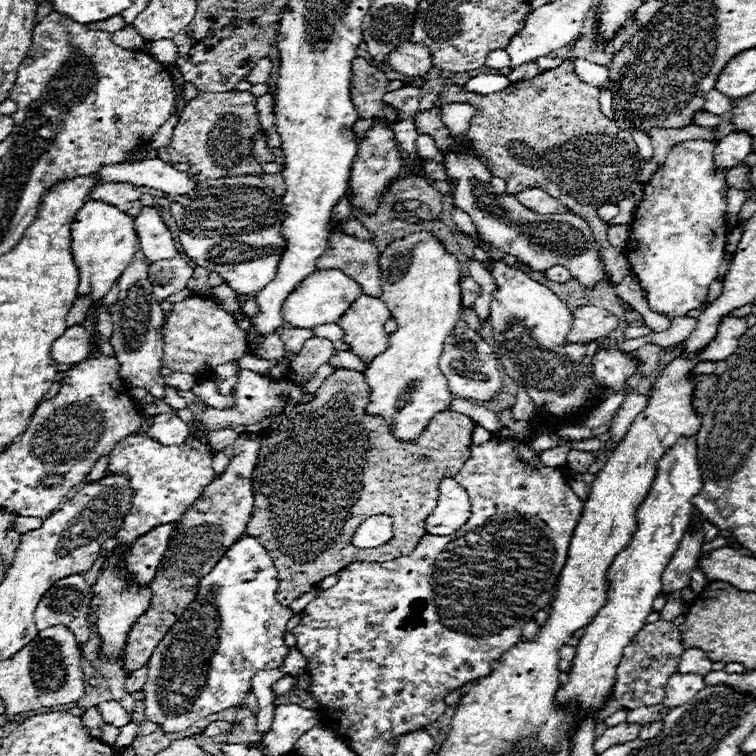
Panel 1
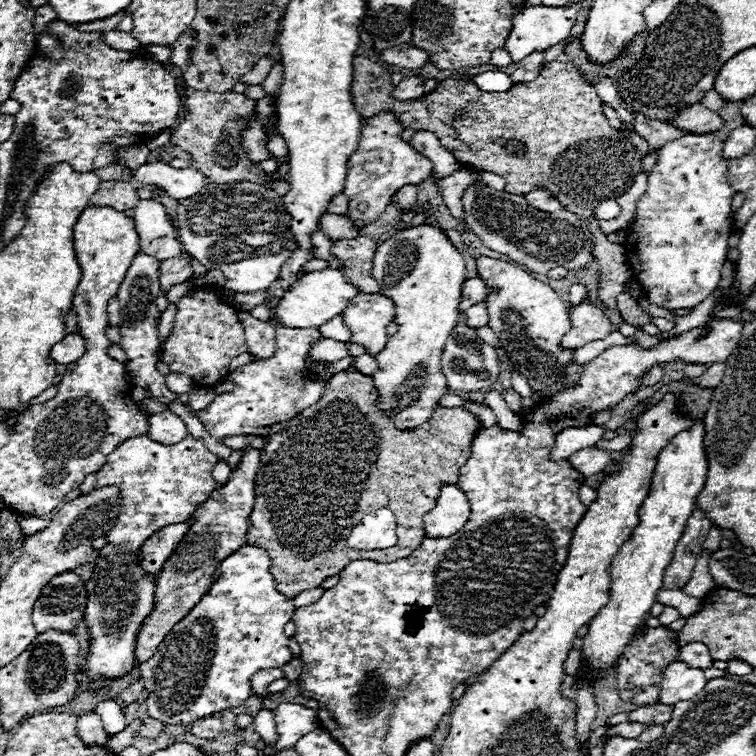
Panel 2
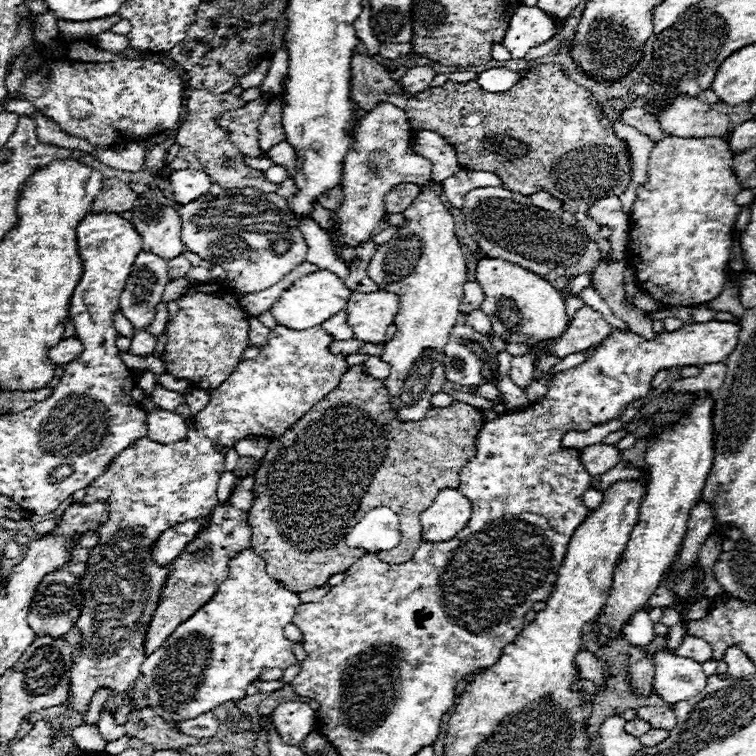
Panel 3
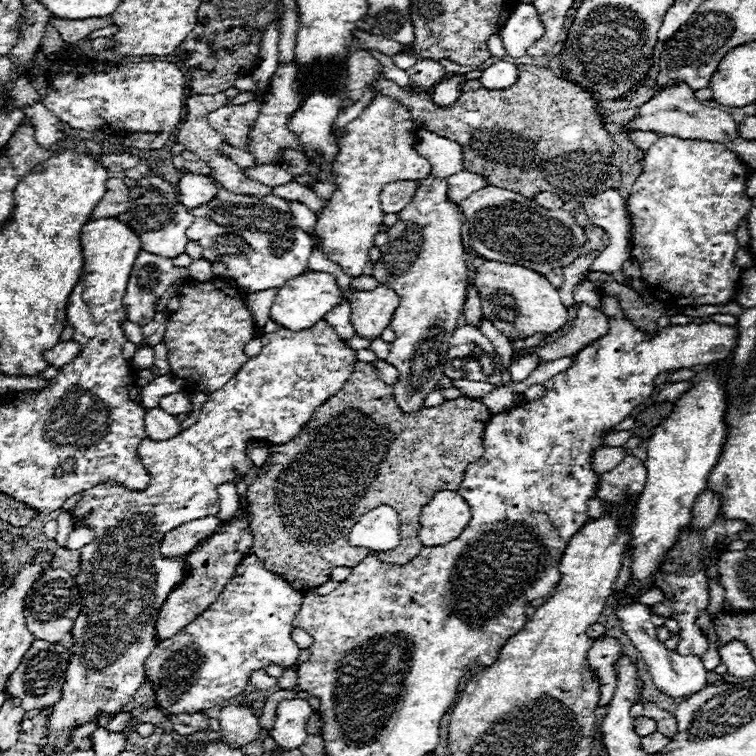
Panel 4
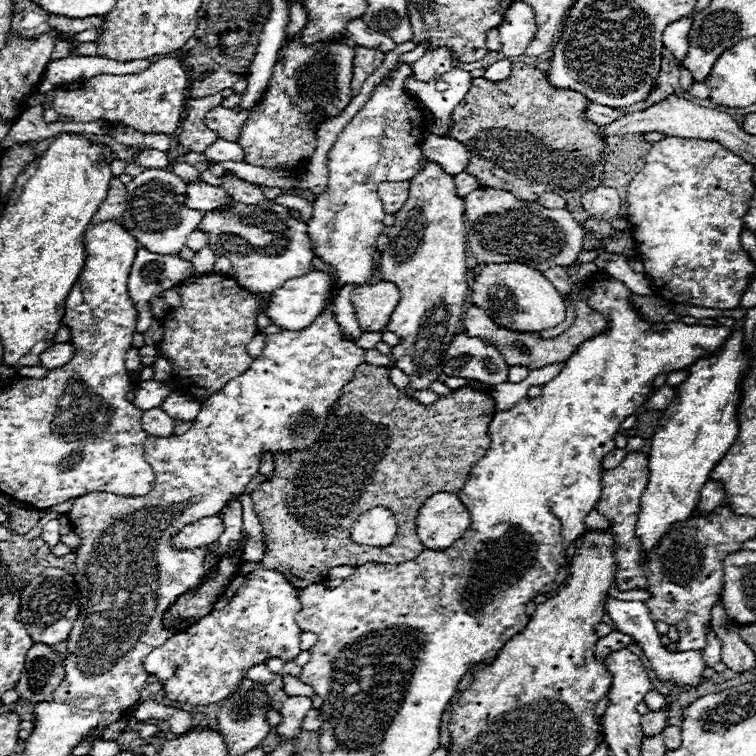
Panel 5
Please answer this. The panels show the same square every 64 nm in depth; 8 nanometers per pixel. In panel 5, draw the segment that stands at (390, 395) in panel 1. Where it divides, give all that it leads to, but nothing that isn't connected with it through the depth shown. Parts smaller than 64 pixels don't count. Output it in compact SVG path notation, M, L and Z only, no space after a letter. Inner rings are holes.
M424 158L424 170L410 178L408 184L408 200L394 214L396 224L386 228L390 244L378 266L382 278L396 282L400 288L400 302L386 330L398 334L402 342L392 348L390 356L378 356L376 365L396 364L408 374L412 390L428 390L430 382L442 374L444 352L458 334L468 306L464 198L456 194L454 176L428 158Z

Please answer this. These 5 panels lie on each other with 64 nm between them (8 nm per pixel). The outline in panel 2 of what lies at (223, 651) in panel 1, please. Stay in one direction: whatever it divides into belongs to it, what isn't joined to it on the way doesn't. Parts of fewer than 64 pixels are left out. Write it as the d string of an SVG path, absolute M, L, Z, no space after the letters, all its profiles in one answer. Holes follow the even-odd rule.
M246 544L236 550L224 562L220 562L216 572L218 580L208 590L208 596L204 596L204 602L196 604L196 608L192 608L192 612L184 616L184 620L180 620L172 632L168 632L158 652L138 666L140 676L148 680L144 682L144 688L148 692L146 706L152 718L162 720L164 724L188 726L192 720L210 716L224 708L240 706L248 696L252 696L250 680L258 670L278 668L292 660L288 638L284 636L282 628L286 622L290 622L296 610L294 598L286 598L282 592L278 592L268 570L270 556L262 548Z

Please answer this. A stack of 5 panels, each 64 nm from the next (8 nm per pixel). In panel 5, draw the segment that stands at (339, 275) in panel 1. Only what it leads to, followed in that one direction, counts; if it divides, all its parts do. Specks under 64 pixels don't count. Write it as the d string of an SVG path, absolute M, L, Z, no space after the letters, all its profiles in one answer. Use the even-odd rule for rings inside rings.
M308 272L300 278L292 278L286 280L280 288L276 288L276 292L270 294L270 300L266 304L266 314L272 320L272 324L284 328L284 330L302 330L306 326L310 326L316 316L324 310L324 306L330 302L330 290L332 290L332 280L326 272Z

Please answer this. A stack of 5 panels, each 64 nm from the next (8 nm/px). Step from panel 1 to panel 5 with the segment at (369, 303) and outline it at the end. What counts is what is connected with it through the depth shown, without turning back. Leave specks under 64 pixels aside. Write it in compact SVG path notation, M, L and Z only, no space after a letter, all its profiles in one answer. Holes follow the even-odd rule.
M388 280L358 286L350 296L356 320L364 332L382 332L398 300L400 290L394 282Z

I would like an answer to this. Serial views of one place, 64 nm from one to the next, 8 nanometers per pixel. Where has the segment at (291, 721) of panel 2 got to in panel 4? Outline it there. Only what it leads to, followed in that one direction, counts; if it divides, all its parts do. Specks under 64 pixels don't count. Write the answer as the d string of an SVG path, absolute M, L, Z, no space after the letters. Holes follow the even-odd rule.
M292 698L278 704L274 722L274 742L282 750L300 748L306 738L306 722L312 716L312 706L308 700Z

